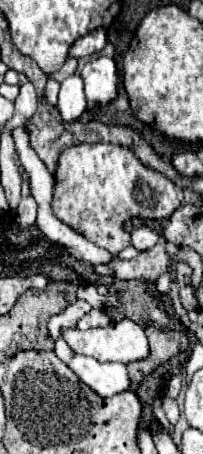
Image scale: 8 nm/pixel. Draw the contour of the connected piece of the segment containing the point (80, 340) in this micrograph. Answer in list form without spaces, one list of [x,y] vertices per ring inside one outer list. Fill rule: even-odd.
[[[122,319],[120,323],[110,323],[108,327],[104,329],[86,329],[86,331],[80,331],[80,329],[64,329],[62,331],[62,337],[64,341],[70,345],[70,349],[74,353],[80,353],[80,355],[90,355],[98,361],[120,361],[120,363],[132,363],[132,361],[142,361],[148,357],[148,339],[146,339],[146,333],[144,329],[130,321],[130,319]]]

